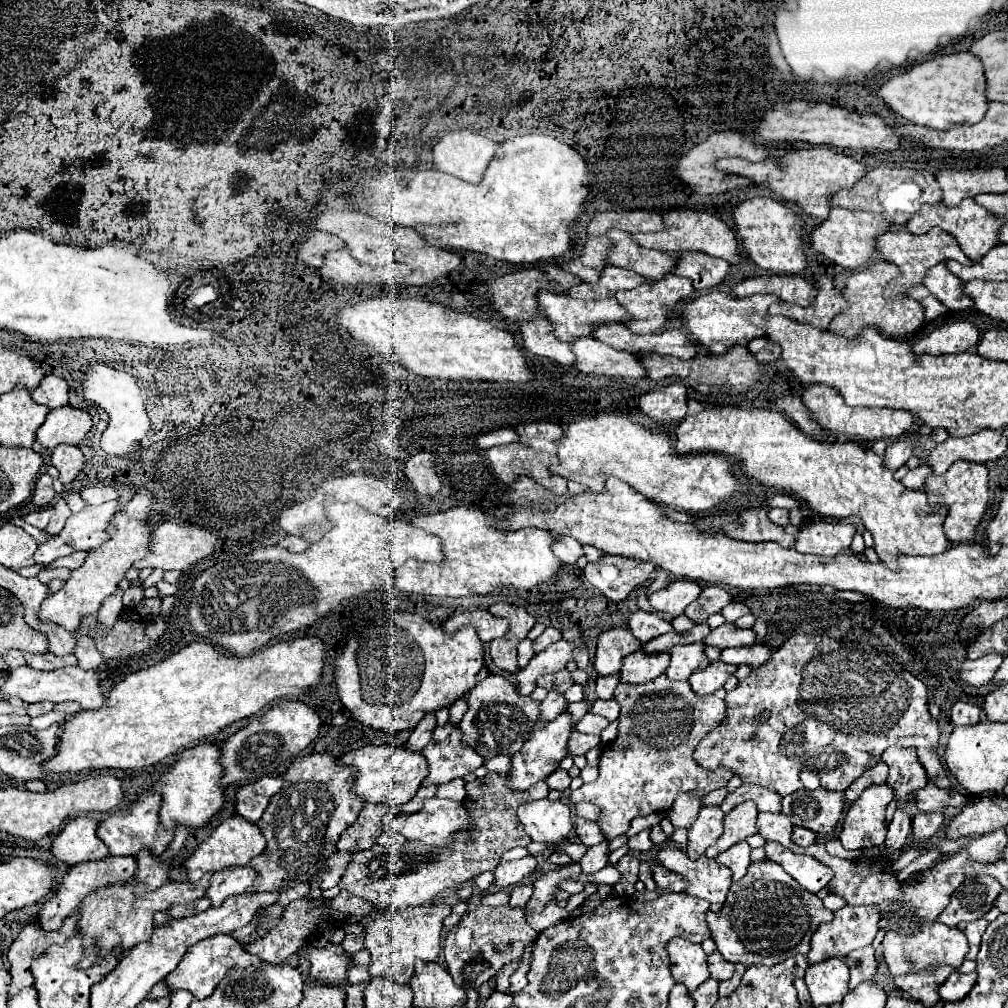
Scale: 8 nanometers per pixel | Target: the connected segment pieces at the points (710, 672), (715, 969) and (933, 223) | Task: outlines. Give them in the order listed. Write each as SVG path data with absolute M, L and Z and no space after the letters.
M723 661L711 663L703 671L695 671L695 675L691 675L691 679L689 679L691 689L699 695L711 695L723 687L727 677L731 677L735 673L735 669L737 669L735 665L727 665Z
M713 951L709 955L709 971L711 971L711 977L717 979L717 981L725 981L729 979L733 973L735 973L735 965L727 963L723 959L723 955L719 955L719 951Z
M963 199L961 205L957 207L947 207L943 203L939 205L923 205L923 213L917 213L909 223L907 223L907 229L915 235L919 233L927 233L931 227L941 227L943 231L951 233L957 237L963 253L971 259L971 261L977 261L981 259L991 247L997 247L1001 241L999 241L999 231L1003 227L1003 219L999 219L997 215L993 215L991 211L987 211L985 207L977 205L973 199Z

